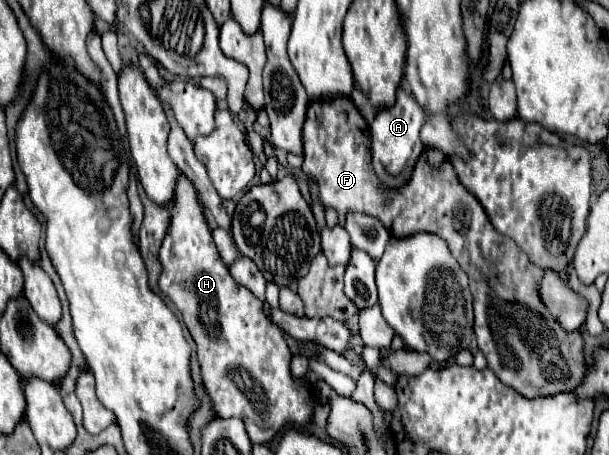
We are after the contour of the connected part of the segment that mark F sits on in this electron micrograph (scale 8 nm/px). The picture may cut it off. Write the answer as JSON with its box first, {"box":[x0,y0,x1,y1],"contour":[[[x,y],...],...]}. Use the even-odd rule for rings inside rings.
{"box":[302,97,586,397],"contour":[[[336,97],[332,103],[312,101],[302,139],[302,169],[308,177],[316,179],[322,205],[338,211],[340,225],[344,225],[348,211],[360,211],[380,219],[394,237],[428,231],[448,243],[460,267],[470,279],[476,279],[470,281],[476,319],[474,333],[488,367],[504,385],[514,387],[524,397],[540,397],[572,391],[582,383],[586,363],[580,331],[564,331],[560,321],[550,315],[540,297],[542,269],[532,265],[512,239],[494,231],[482,205],[460,185],[454,167],[442,151],[426,147],[416,161],[412,179],[400,189],[386,189],[372,169],[368,123],[350,97]],[[328,109],[336,111],[330,123],[324,119]],[[492,283],[498,283],[498,291],[492,291]]]}

